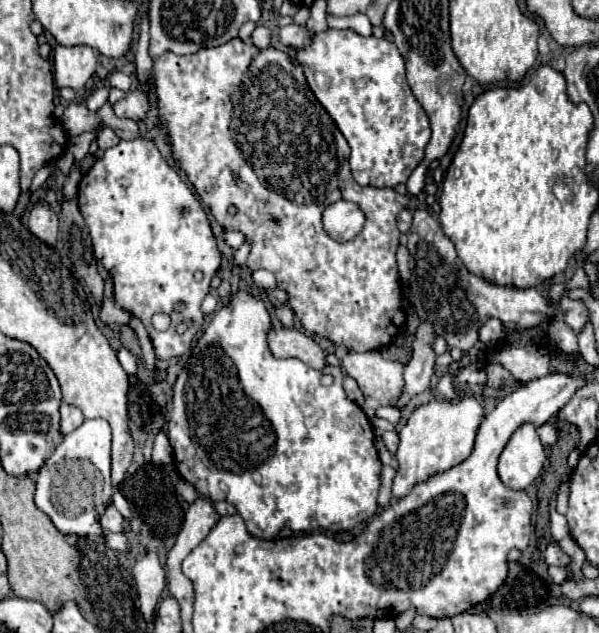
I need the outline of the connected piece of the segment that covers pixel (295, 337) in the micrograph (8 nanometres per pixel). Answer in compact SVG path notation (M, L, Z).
M278 327L268 331L268 347L274 357L296 357L312 369L322 369L326 365L324 361L324 349L306 333L300 333L296 329Z

